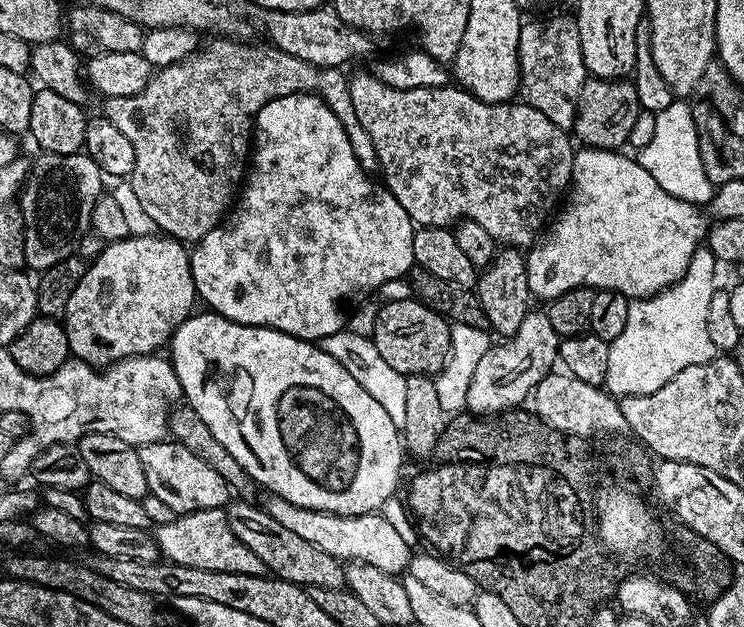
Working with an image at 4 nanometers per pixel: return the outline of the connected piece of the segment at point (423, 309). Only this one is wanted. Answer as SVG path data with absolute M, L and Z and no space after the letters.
M415 298L390 301L379 305L376 325L370 331L370 339L378 354L386 358L389 366L394 366L403 376L422 375L435 377L447 363L452 346L449 321L440 313Z

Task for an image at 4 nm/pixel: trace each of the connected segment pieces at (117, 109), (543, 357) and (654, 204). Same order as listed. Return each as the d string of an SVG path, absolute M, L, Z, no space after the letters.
M216 38L213 41L209 48L201 47L192 55L186 57L185 60L180 60L177 64L170 64L165 68L153 71L150 82L138 94L114 96L103 101L103 115L107 116L110 122L126 136L127 141L134 148L134 168L130 177L130 182L134 186L134 194L138 194L138 202L142 202L146 214L150 214L150 218L154 218L157 229L163 235L170 236L173 240L181 242L189 242L188 240L199 242L206 234L210 234L210 230L214 230L214 226L218 226L221 220L225 219L226 213L233 207L234 197L237 195L238 189L246 176L246 165L250 160L250 141L254 136L256 116L262 110L262 106L266 106L274 98L295 96L297 94L315 94L318 98L322 98L322 102L326 102L326 106L330 106L330 110L334 110L334 114L338 114L338 122L342 122L342 126L346 130L346 138L350 138L350 146L358 158L358 162L364 167L364 171L369 174L375 173L374 170L377 171L378 165L374 144L370 142L370 134L366 134L366 130L362 130L362 122L358 122L358 114L354 114L354 102L350 102L349 77L347 75L343 76L345 73L341 69L316 68L310 62L302 62L302 58L294 58L294 54L286 54L281 48L275 47L268 42L263 42L264 44L244 44L248 42L240 38Z
M529 311L515 334L503 342L493 343L486 354L479 359L473 378L470 380L467 411L484 415L505 406L510 406L514 410L519 409L523 405L520 403L527 396L529 399L538 384L557 367L561 339L554 326L550 326L547 311Z
M584 146L573 155L572 182L566 203L559 209L560 217L558 212L547 231L526 252L528 285L537 301L550 302L575 288L614 290L629 298L657 296L686 274L692 255L707 237L710 220L700 213L703 211L697 205L666 194L639 159L631 160L624 154L611 148Z

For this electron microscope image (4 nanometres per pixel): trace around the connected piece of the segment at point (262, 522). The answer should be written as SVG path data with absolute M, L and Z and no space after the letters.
M236 498L227 505L228 521L230 530L245 544L262 558L265 569L271 575L277 576L279 580L294 582L305 588L310 587L345 587L344 569L345 565L341 561L335 560L326 550L318 550L318 546L313 546L311 542L305 542L298 534L286 530L282 522L274 522L270 514L263 508L258 508L249 499Z

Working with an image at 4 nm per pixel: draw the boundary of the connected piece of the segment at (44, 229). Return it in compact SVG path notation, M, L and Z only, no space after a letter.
M45 152L37 155L37 160L33 159L30 164L30 171L27 176L27 180L22 185L22 191L18 196L18 205L20 212L24 215L24 250L25 250L25 262L29 269L36 268L37 273L41 273L47 270L50 266L54 266L58 262L62 262L67 256L73 255L77 251L78 245L84 233L89 231L92 222L92 211L94 210L94 202L98 202L98 198L105 191L104 182L105 177L102 175L102 171L95 160L87 154L81 154L75 152L74 154L54 154L53 152Z

